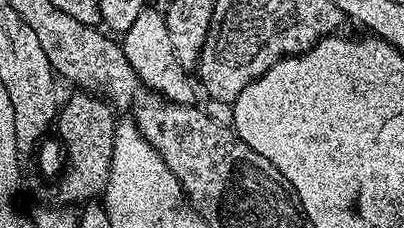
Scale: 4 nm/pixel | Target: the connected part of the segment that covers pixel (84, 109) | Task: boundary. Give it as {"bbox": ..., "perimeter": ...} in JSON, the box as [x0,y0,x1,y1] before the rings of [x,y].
{"bbox":[54,90,117,206],"perimeter":[[[76,90],[68,101],[63,101],[54,125],[55,135],[63,145],[66,157],[66,171],[60,184],[60,196],[65,205],[80,206],[85,202],[92,202],[103,193],[110,178],[110,162],[114,154],[114,134],[116,133],[117,113],[103,95],[93,94],[87,90]]]}

